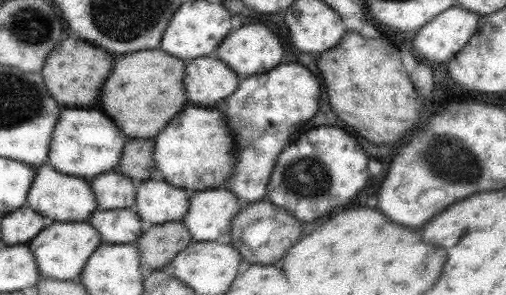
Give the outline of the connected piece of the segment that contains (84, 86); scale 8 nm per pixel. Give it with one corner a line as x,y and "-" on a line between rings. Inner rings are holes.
76,38
60,40
43,60
39,73
49,95
60,105
67,108
94,108
98,88
108,76
112,56
100,48
94,48
-
94,102
94,104
92,104

